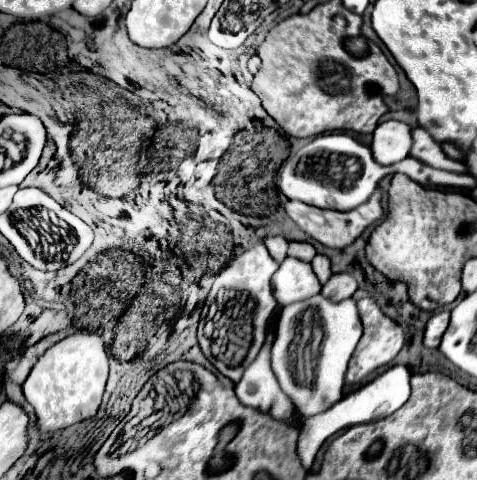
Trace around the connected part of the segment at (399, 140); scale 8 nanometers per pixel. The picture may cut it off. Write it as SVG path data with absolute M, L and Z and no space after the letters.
M387 120L383 124L379 124L373 132L373 158L383 164L395 164L401 162L403 158L409 156L413 146L413 138L411 138L411 126L399 120Z

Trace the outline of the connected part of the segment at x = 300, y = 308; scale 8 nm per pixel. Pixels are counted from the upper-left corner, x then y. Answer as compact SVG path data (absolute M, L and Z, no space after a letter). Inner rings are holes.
M317 294L303 302L295 302L295 304L281 308L281 312L277 316L277 338L275 338L273 352L271 352L271 364L273 364L275 376L281 384L281 390L291 398L291 402L295 404L295 412L299 416L319 414L319 412L331 408L337 400L341 400L347 364L349 364L349 358L351 358L359 338L361 338L361 320L357 314L355 300L351 300L351 298L343 300L343 302L331 302L331 300L325 300L321 294ZM315 328L319 328L323 332L323 338L319 344L315 378L309 386L305 386L305 384L297 384L293 378L293 372L289 370L289 346L297 334L307 334L307 332L311 334L311 332L315 332Z

